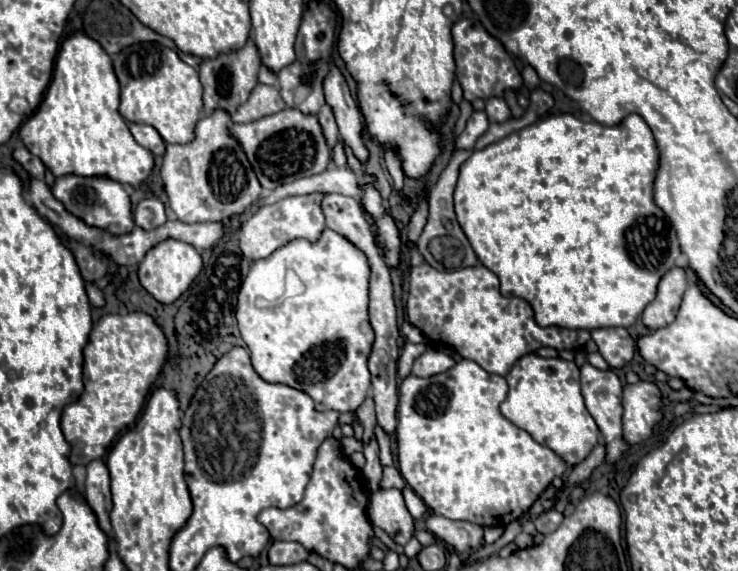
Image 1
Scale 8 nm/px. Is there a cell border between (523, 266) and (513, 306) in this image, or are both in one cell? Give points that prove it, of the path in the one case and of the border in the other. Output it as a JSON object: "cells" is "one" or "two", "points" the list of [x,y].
{"cells":"two","points":[[483,264],[498,276],[500,293],[504,297],[520,297],[520,299],[525,299],[532,306],[536,323],[540,327],[547,327]]}

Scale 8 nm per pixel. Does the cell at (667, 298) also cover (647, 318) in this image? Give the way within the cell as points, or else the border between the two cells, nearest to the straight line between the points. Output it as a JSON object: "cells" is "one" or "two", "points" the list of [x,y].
{"cells":"one","points":[[658,308]]}

